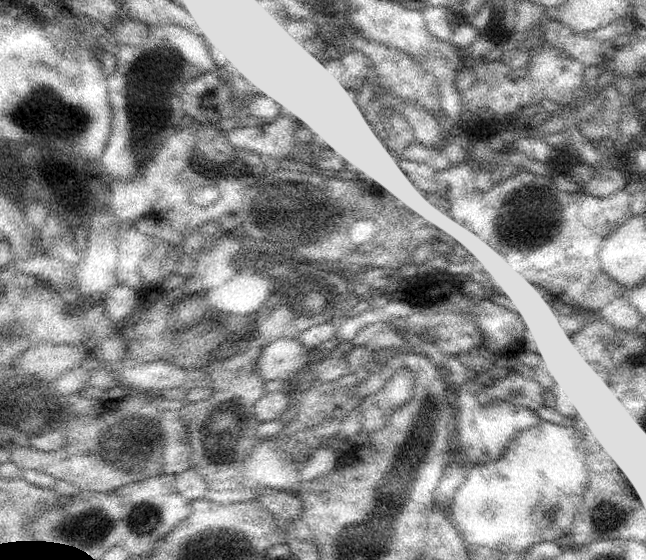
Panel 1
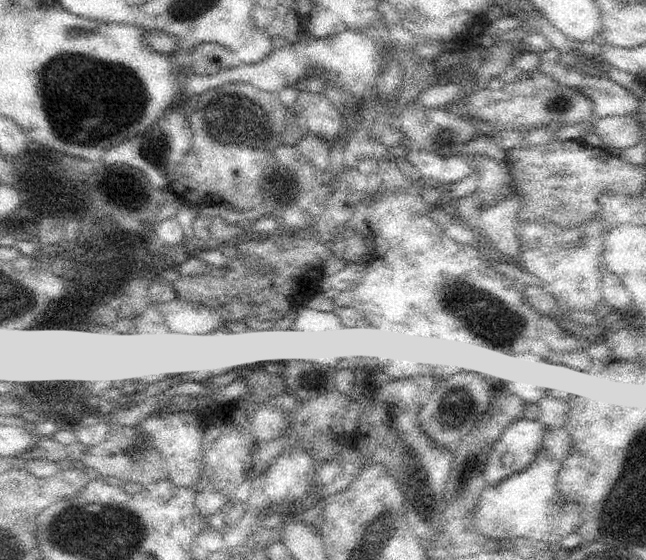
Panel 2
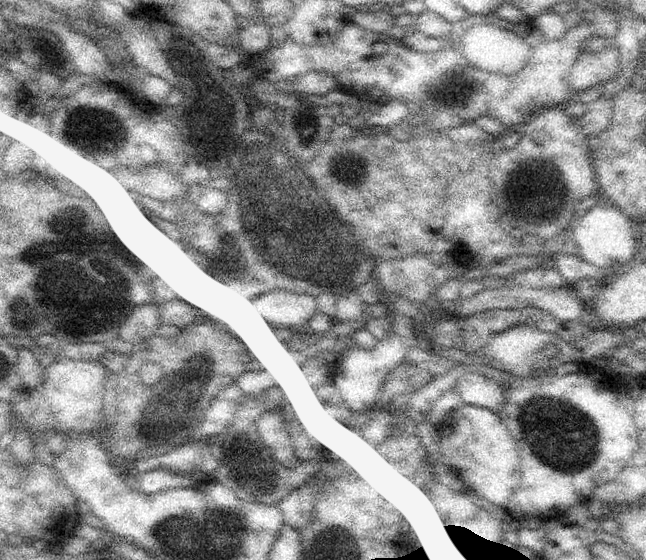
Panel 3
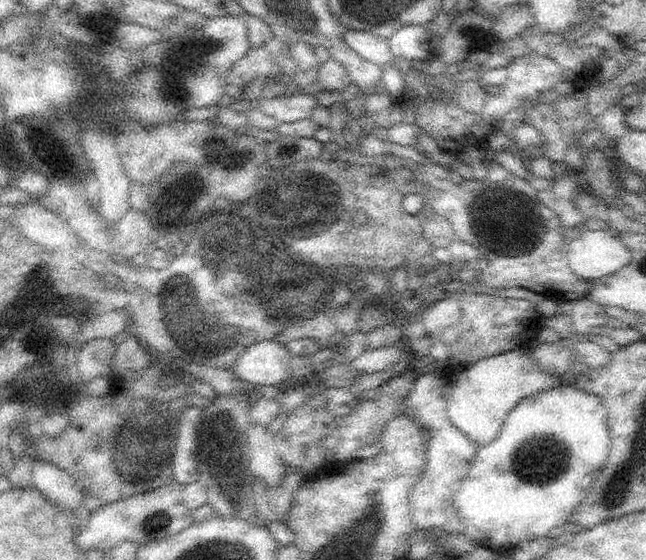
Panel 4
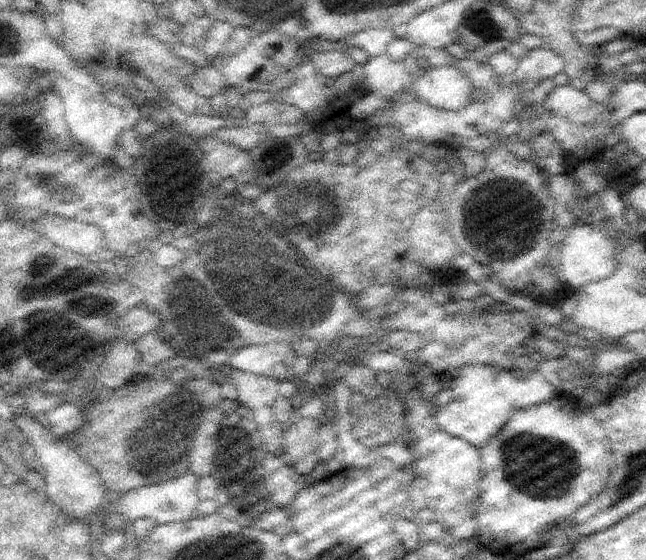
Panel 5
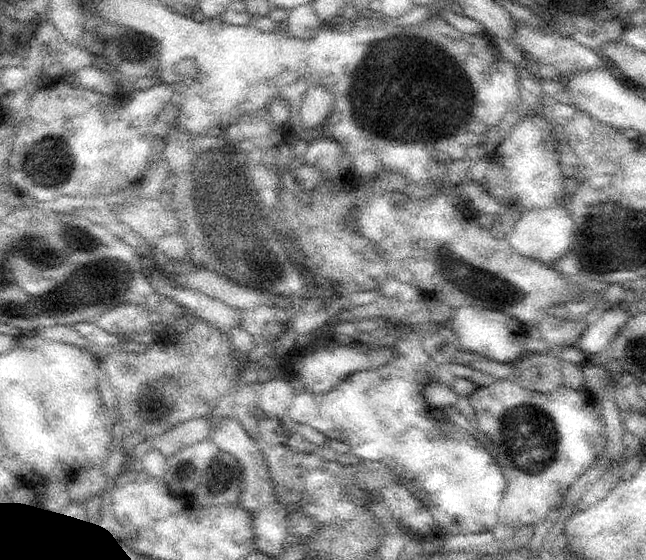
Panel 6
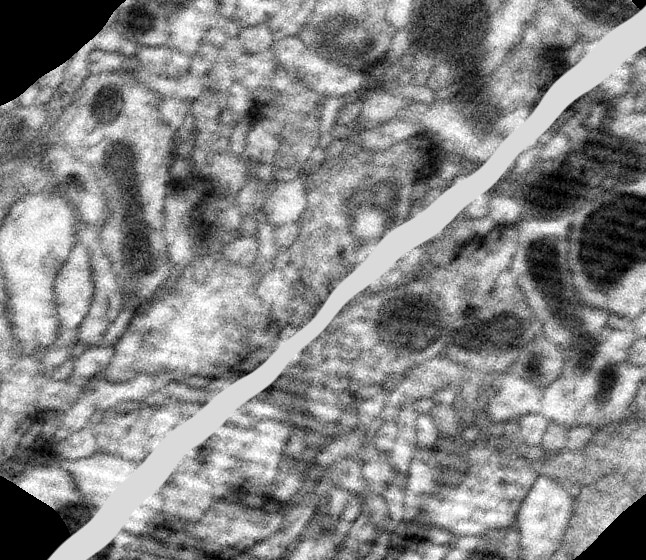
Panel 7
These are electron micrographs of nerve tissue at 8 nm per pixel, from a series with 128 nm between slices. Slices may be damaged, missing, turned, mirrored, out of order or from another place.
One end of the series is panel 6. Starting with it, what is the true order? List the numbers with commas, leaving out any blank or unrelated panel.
6, 3, 5, 4, 1, 7, 2

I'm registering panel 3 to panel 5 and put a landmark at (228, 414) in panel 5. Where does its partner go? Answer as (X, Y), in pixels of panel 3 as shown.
(236, 382)

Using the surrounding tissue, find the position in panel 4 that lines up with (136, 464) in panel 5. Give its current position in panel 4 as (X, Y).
(124, 475)

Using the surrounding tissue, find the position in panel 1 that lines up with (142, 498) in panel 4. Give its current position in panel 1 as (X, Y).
(135, 490)

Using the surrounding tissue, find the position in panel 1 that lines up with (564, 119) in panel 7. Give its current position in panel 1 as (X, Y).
(23, 271)

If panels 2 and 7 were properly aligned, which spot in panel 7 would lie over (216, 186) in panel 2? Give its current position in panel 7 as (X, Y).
(468, 272)

